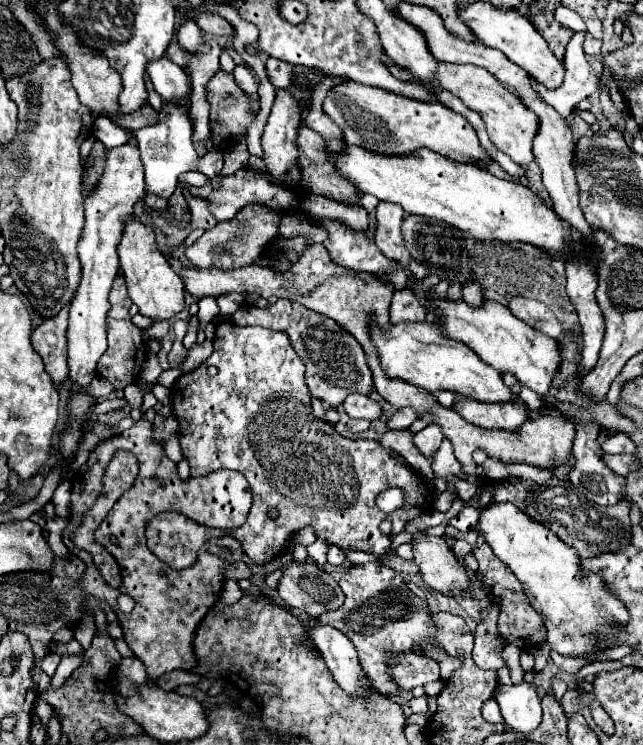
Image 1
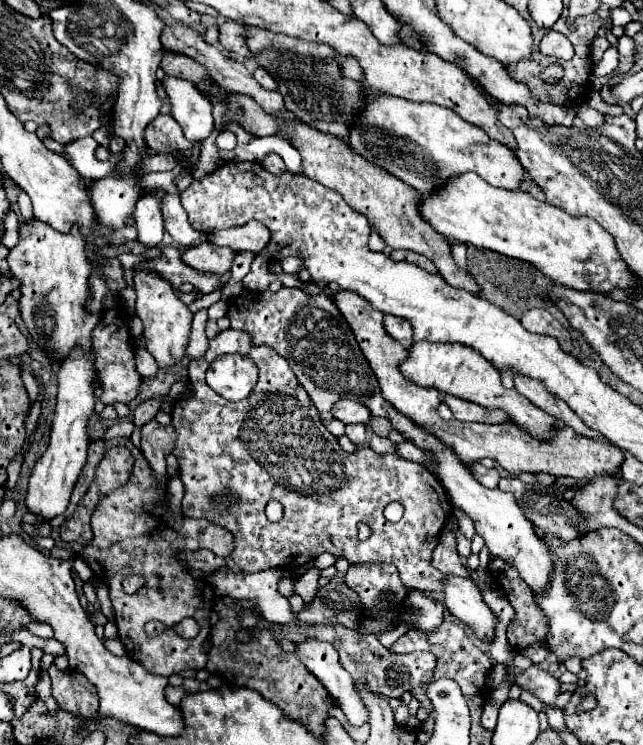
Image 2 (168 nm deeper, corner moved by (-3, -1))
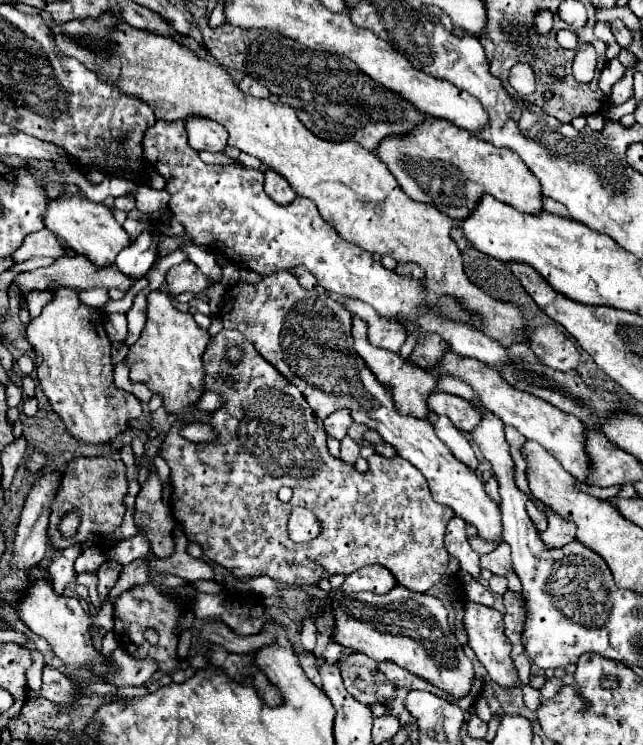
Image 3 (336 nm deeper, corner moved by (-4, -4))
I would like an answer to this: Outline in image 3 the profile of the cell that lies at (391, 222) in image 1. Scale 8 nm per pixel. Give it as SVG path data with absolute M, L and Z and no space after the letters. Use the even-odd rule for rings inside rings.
M398 264L396 266L396 272L400 272L402 276L416 276L416 278L424 278L424 268L418 266L418 264Z

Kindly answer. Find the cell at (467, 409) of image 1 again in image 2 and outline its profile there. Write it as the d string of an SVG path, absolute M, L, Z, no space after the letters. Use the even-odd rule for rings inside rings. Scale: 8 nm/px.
M445 395L443 403L447 403L447 407L453 411L453 417L457 421L477 421L477 423L507 423L509 417L505 411L501 409L485 409L477 403L453 397L453 395Z

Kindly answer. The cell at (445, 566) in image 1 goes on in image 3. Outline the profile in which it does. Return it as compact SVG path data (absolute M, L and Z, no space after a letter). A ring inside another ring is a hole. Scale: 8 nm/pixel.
M464 600L464 618L462 618L464 630L468 634L468 646L474 650L476 658L484 664L488 670L488 676L502 688L518 686L518 674L510 658L510 642L504 636L504 624L502 624L502 612L496 608L488 608L470 600Z

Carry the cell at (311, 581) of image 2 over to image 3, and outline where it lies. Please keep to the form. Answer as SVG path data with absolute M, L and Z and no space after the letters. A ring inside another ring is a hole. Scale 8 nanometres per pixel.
M312 616L302 620L302 646L312 652L316 646L316 622Z

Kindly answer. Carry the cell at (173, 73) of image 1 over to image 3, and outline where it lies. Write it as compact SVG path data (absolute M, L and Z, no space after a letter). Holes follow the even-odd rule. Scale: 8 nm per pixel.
M188 116L184 120L188 132L188 144L194 150L208 150L208 152L222 152L228 144L228 132L214 120L204 116Z

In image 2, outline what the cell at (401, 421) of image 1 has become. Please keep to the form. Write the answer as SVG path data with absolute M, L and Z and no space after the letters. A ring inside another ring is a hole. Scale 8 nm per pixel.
M373 417L367 425L369 425L369 427L373 429L373 433L379 435L379 437L387 437L387 435L393 431L391 423L389 423L387 419L383 419L383 417Z

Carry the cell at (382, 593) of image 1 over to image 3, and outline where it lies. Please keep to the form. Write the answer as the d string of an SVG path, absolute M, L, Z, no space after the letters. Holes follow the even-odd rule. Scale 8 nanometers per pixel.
M366 566L360 568L352 574L346 576L342 590L348 594L356 594L356 592L374 592L374 594L386 594L394 588L396 580L392 576L392 572L384 566Z

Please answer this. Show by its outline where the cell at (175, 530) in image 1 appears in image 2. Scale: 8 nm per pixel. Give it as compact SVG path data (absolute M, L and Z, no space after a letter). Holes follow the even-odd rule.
M227 329L211 339L205 355L189 361L189 387L191 397L177 401L171 413L171 425L177 433L177 443L171 453L179 461L179 479L185 487L181 509L185 517L207 519L233 535L235 549L231 557L241 571L257 573L273 567L301 567L321 553L331 553L349 563L393 563L407 589L415 587L435 595L443 593L445 573L439 573L431 565L431 553L451 515L451 505L443 485L425 465L405 461L395 453L377 455L369 447L359 447L357 453L345 453L337 439L323 427L319 411L299 385L289 363L271 347L251 347L251 337L245 331ZM227 353L249 355L259 369L255 389L247 399L237 403L221 399L205 383L205 371L211 361ZM217 495L229 495L233 497L233 503L229 507L215 505ZM271 499L279 499L283 505L283 519L279 523L271 523L265 517L265 505ZM391 501L399 501L405 507L405 517L399 523L389 523L383 517L383 509ZM361 523L371 529L371 535L365 541L357 535Z

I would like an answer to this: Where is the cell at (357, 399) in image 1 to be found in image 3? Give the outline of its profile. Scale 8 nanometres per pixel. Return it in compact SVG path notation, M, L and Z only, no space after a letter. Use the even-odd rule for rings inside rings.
M348 408L336 410L336 412L332 412L328 418L324 418L324 428L326 428L328 436L338 438L338 440L342 440L342 438L346 436L350 424L352 424L352 416L350 416Z

